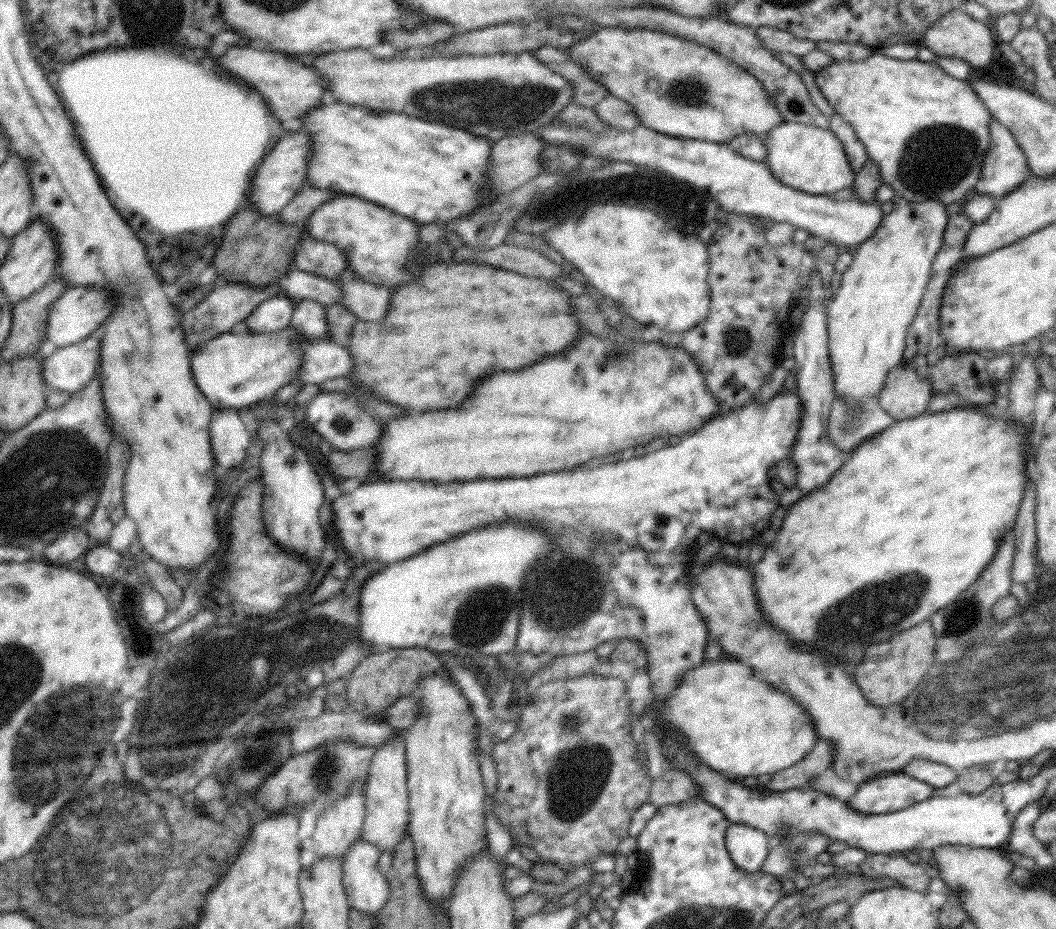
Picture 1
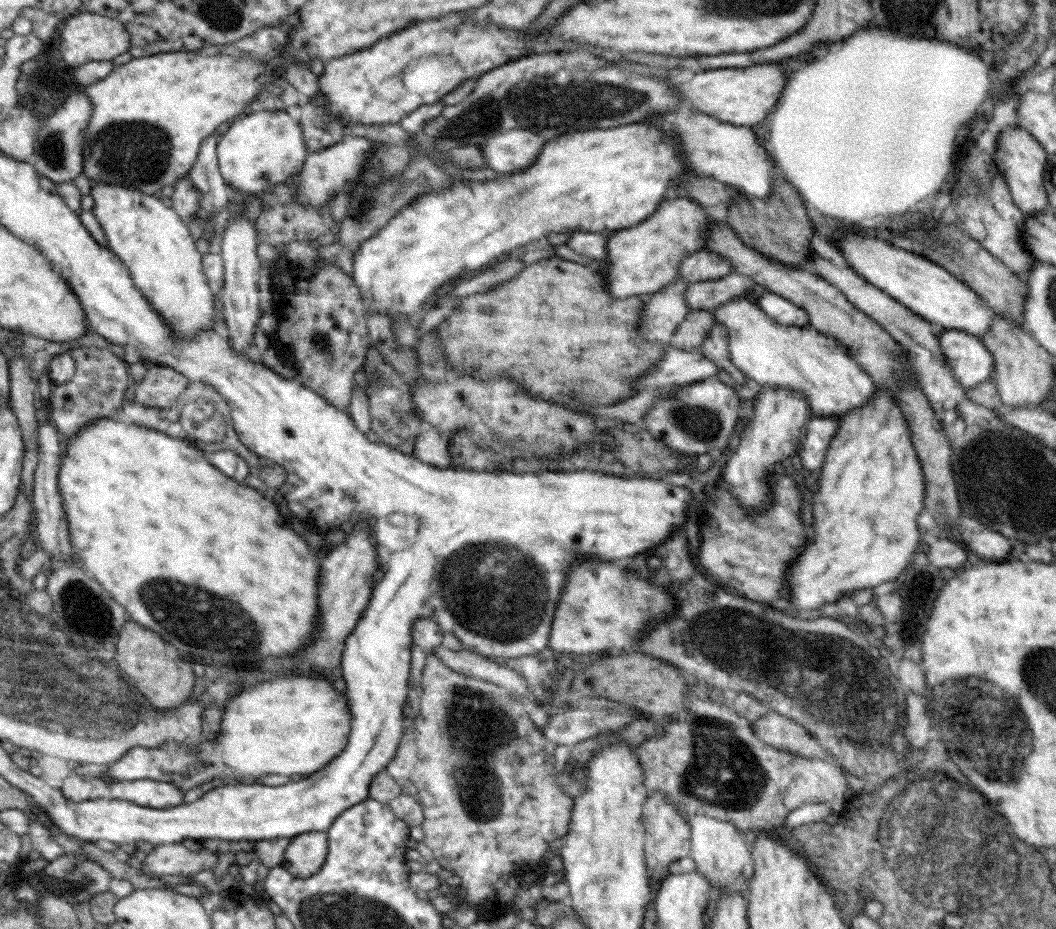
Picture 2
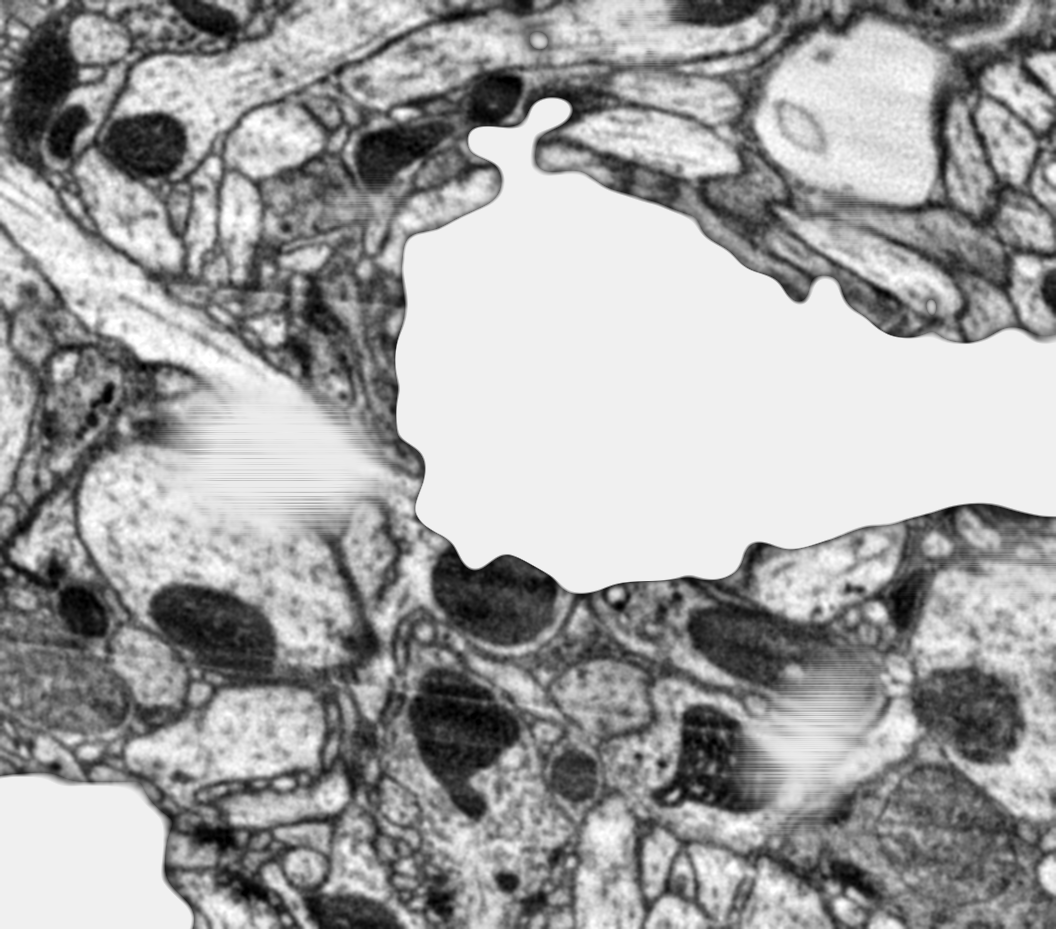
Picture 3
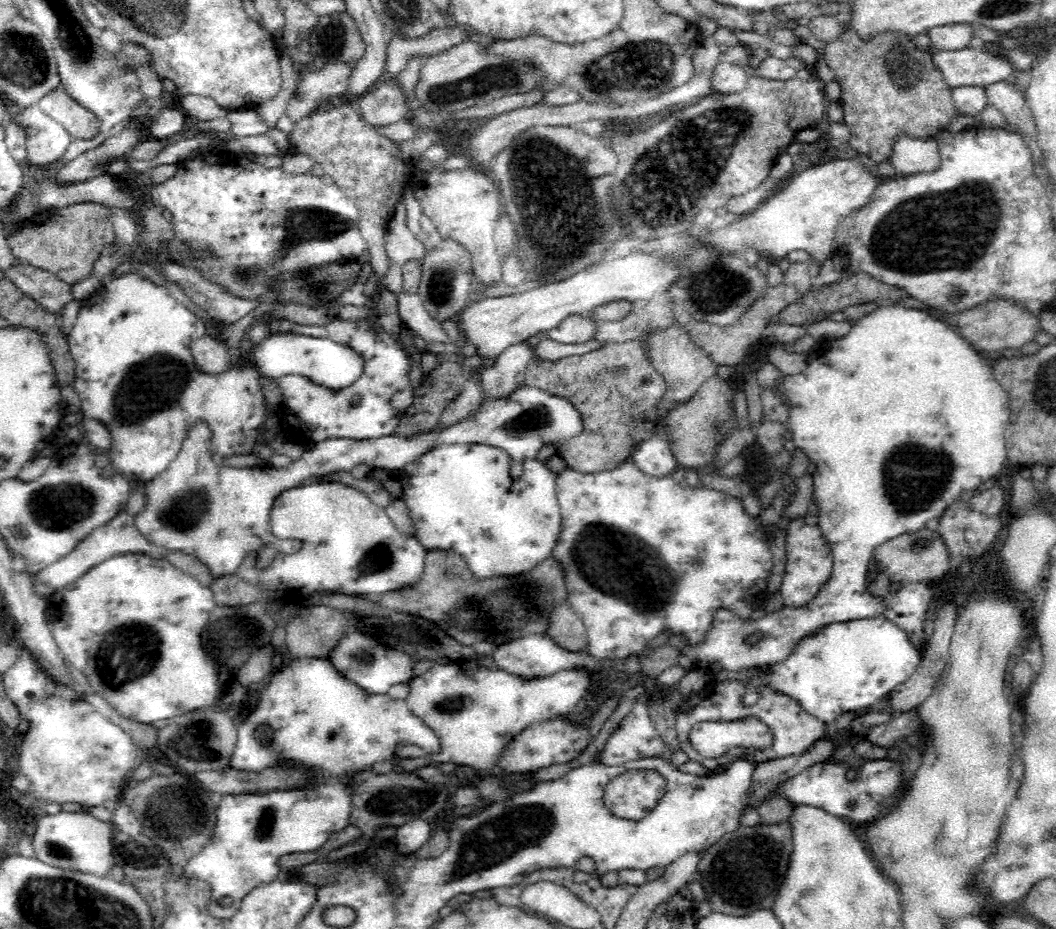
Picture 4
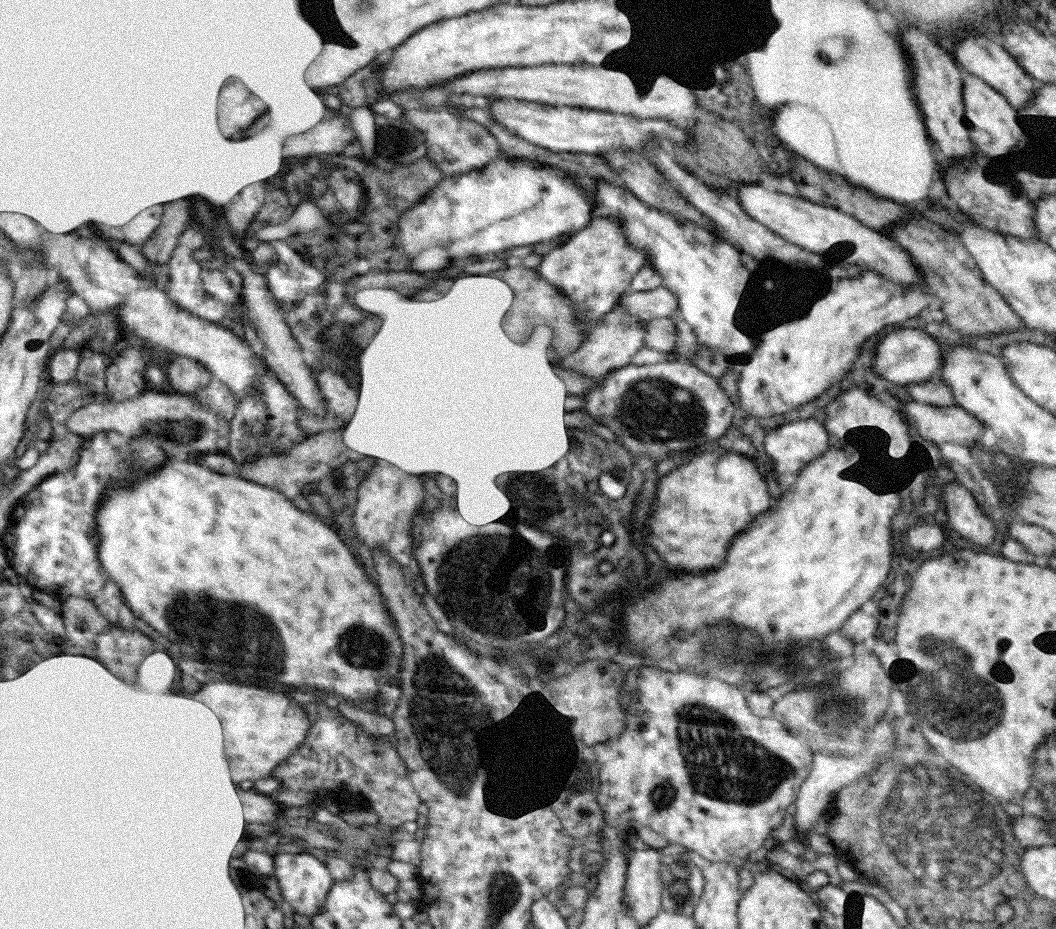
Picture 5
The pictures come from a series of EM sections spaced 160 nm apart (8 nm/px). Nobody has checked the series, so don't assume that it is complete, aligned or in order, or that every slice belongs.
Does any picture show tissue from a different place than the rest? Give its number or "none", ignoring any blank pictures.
4

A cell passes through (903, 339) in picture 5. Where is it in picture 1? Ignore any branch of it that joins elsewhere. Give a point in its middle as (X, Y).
(70, 368)

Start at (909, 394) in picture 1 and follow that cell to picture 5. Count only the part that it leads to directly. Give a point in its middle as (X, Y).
(186, 375)

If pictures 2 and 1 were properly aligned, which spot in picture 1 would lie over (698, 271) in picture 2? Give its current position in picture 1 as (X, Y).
(357, 271)

